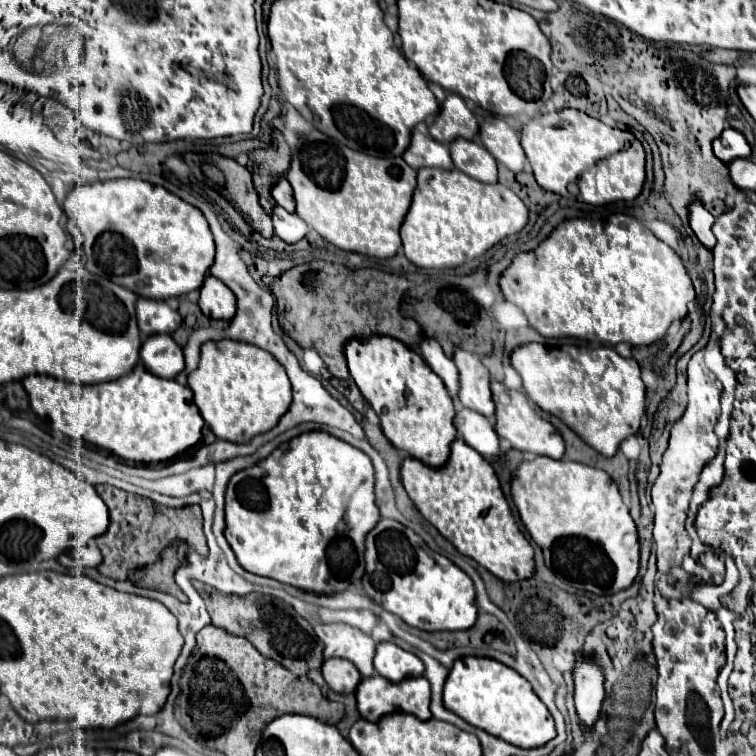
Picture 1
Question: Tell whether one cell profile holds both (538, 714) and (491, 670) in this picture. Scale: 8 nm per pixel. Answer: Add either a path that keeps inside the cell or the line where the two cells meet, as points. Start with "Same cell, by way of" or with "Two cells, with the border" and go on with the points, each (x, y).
Same cell, by way of (503, 697)

